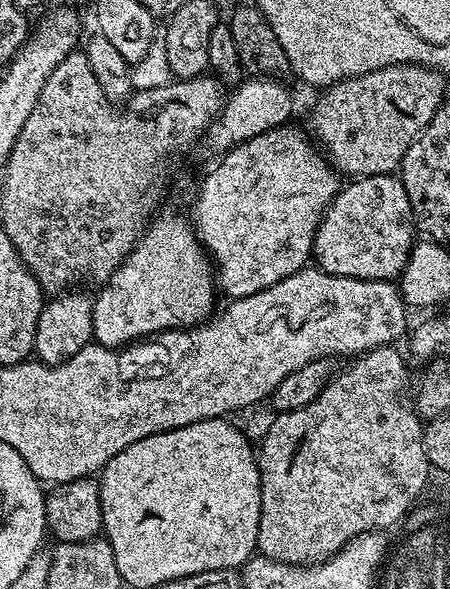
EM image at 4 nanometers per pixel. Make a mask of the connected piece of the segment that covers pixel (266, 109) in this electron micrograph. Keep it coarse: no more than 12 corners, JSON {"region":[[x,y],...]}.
{"region":[[250,77],[233,88],[208,140],[217,153],[283,126],[285,82]]}

